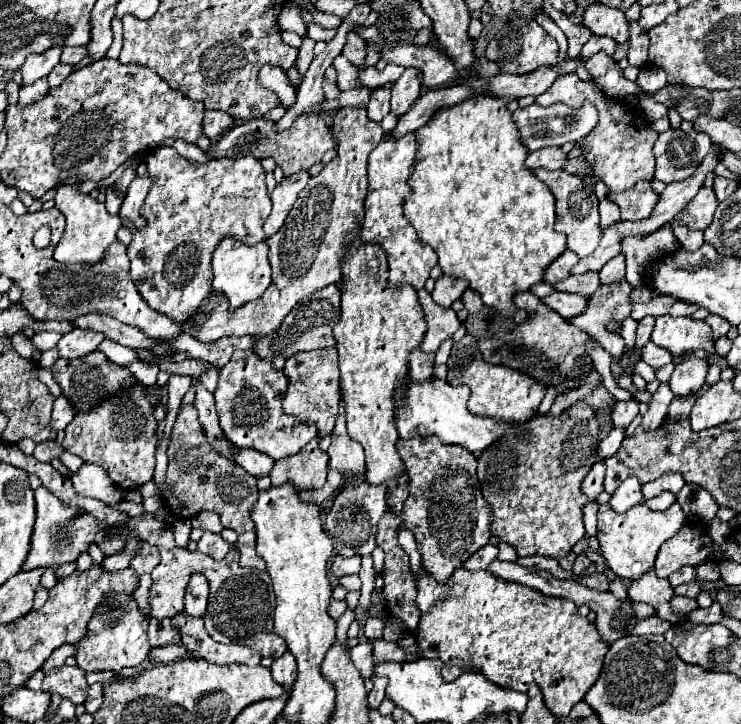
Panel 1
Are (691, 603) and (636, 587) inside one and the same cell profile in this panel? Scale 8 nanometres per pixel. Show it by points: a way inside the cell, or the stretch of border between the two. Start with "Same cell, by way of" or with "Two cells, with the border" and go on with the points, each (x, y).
Two cells, with the border (674, 595), (673, 598), (671, 598), (669, 604), (671, 610), (675, 614), (680, 615), (682, 619)

